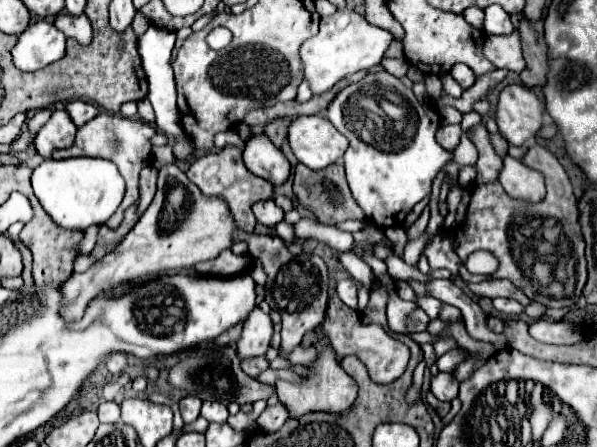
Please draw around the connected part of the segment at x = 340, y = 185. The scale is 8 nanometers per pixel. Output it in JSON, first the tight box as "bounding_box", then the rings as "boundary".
{"bounding_box":[294,161,364,225],"boundary":[[[342,161],[332,163],[320,171],[312,171],[312,169],[298,163],[296,165],[296,177],[294,177],[294,193],[296,193],[298,203],[302,207],[306,207],[308,211],[312,211],[322,225],[338,225],[340,221],[346,221],[346,219],[364,217],[362,209],[358,207],[358,203],[354,201],[354,197],[348,189]]]}

